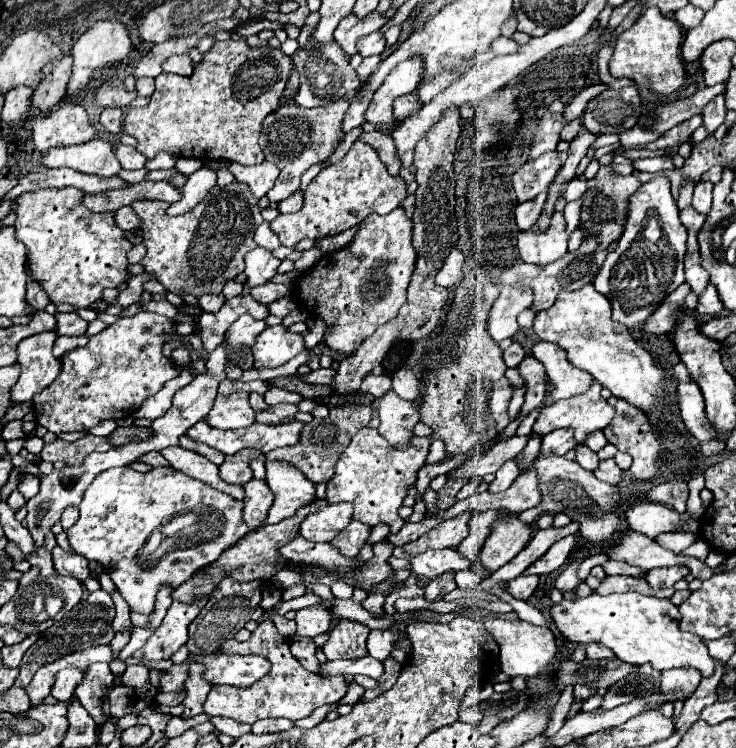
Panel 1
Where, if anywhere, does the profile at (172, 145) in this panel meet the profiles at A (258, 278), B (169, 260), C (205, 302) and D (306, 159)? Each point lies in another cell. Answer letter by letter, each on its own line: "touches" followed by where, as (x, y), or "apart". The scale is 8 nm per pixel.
A: apart
B: apart
C: apart
D: touches (261, 127)

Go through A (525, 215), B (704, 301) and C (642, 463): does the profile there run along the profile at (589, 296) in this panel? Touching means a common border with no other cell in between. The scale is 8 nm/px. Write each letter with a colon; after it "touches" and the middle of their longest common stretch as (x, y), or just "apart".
A: apart
B: apart
C: touches (628, 402)

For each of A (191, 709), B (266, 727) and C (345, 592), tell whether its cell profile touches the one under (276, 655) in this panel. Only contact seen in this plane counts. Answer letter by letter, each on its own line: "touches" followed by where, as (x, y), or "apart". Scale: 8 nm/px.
A: touches (206, 698)
B: touches (276, 717)
C: apart

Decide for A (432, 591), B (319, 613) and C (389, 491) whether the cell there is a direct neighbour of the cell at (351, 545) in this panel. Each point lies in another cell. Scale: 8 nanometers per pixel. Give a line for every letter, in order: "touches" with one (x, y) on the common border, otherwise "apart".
A: apart
B: apart
C: touches (362, 523)

